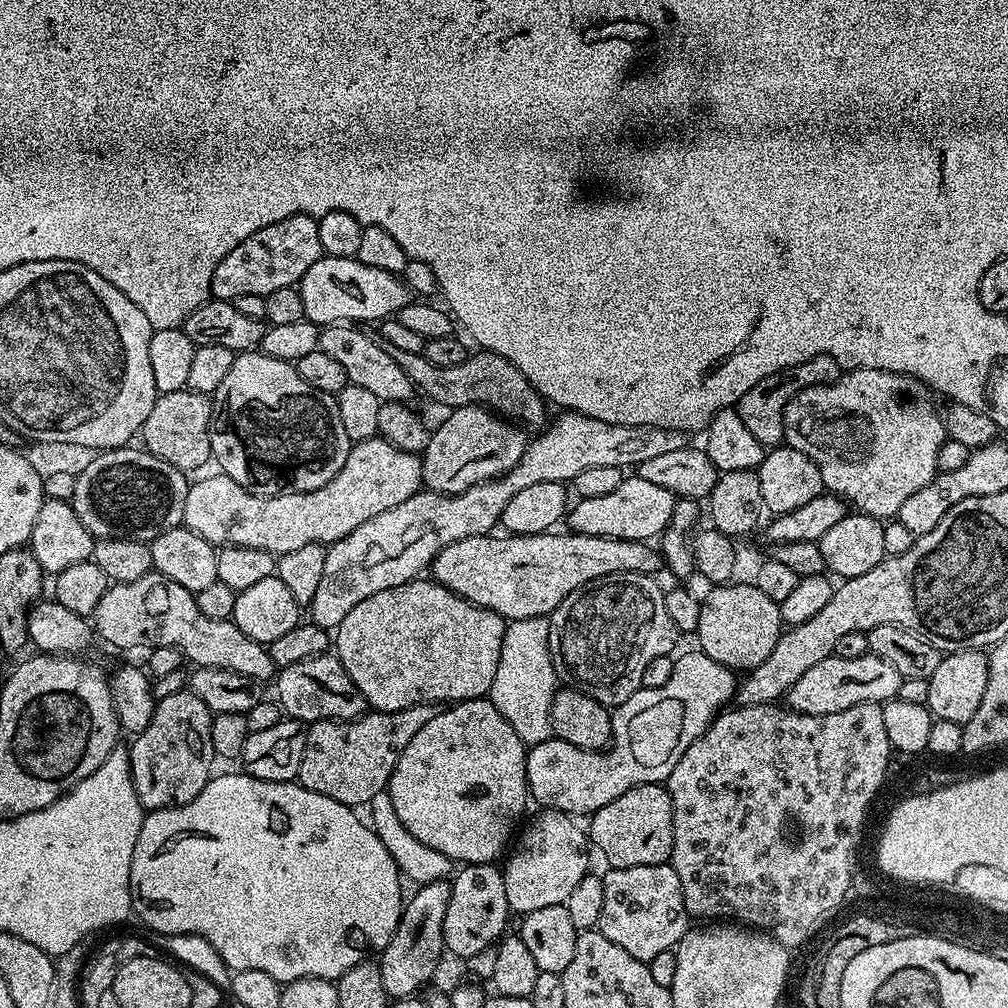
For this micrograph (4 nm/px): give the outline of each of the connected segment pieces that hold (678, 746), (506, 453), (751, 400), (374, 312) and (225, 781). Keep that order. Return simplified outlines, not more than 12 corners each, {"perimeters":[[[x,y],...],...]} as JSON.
{"perimeters":[[[705,652],[612,712],[607,750],[527,749],[531,799],[573,817],[659,784],[735,697]],[[451,409],[422,453],[423,487],[457,496],[519,462],[523,427]],[[815,356],[750,386],[734,406],[766,446],[784,440],[784,407],[834,382],[840,363]],[[321,256],[298,285],[315,324],[395,317],[414,293],[397,273]],[[213,775],[145,815],[132,911],[335,982],[400,870],[349,805]]]}

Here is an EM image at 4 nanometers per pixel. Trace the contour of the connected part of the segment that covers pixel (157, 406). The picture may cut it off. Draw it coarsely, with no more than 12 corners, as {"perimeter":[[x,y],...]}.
{"perimeter":[[159,393],[143,447],[191,470],[212,460],[212,402]]}

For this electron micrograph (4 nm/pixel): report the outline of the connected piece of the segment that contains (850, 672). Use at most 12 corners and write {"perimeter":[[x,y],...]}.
{"perimeter":[[871,654],[827,656],[788,691],[787,707],[821,716],[883,705],[901,677]]}

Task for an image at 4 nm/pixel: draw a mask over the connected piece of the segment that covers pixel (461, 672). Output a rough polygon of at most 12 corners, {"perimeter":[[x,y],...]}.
{"perimeter":[[431,578],[334,630],[369,709],[491,693],[506,621]]}

